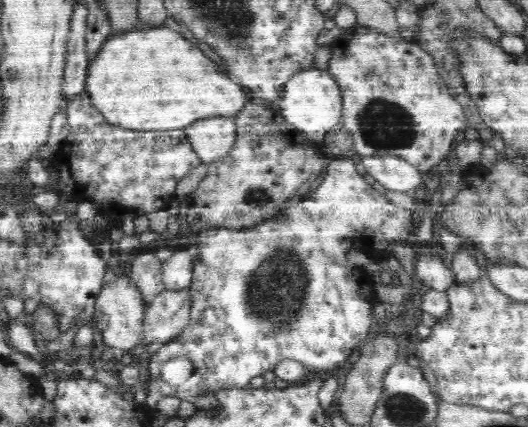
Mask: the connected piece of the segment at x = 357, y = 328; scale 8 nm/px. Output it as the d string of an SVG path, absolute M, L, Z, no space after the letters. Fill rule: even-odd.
M336 159L328 165L326 169L326 175L320 180L320 182L314 187L316 191L311 191L306 195L306 199L290 199L290 203L286 203L286 209L284 217L276 215L274 219L268 219L268 221L261 221L252 227L245 229L234 229L229 227L213 227L198 233L198 259L195 260L193 279L191 285L188 287L191 296L191 319L190 323L180 332L180 335L176 339L165 343L155 354L146 356L149 361L149 375L150 381L146 388L147 399L145 405L147 408L156 408L157 403L166 396L174 396L182 401L190 401L194 405L196 411L210 411L210 401L213 395L221 389L228 389L231 387L250 387L250 381L257 377L263 376L266 371L273 370L278 363L284 359L295 359L300 363L303 363L307 369L314 369L314 371L330 371L330 374L335 374L338 371L338 367L341 367L348 358L356 356L361 344L365 342L372 334L373 324L373 302L369 294L363 289L363 285L350 274L352 267L346 259L346 253L352 248L358 248L362 251L366 251L371 256L378 254L383 255L390 253L391 246L394 247L394 243L399 241L404 244L408 244L409 240L413 237L418 226L418 217L408 209L404 209L394 203L392 203L383 193L378 191L380 189L377 185L371 186L368 181L364 179L364 176L358 174L354 169L354 163L352 159ZM174 357L188 357L192 363L194 363L194 369L192 369L192 375L188 377L186 383L182 383L182 389L174 389L170 383L162 381L162 375L159 373L160 365L164 361L170 361Z

